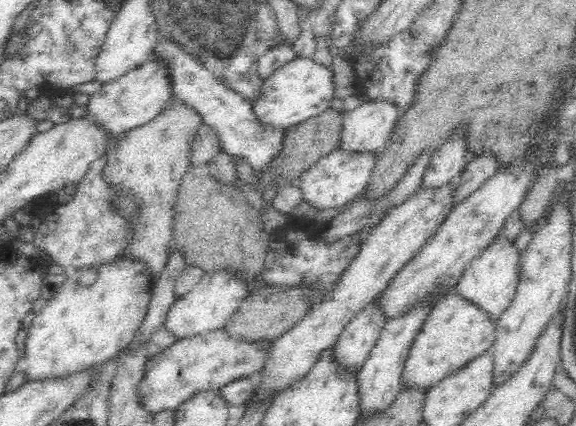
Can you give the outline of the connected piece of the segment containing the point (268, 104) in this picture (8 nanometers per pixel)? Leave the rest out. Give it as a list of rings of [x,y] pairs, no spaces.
[[[293,55],[287,63],[283,63],[273,75],[262,80],[261,95],[253,104],[254,111],[265,123],[275,123],[288,128],[309,116],[319,115],[331,105],[335,82],[331,63],[321,63],[316,56]]]

